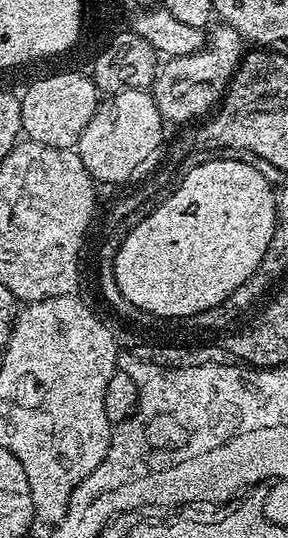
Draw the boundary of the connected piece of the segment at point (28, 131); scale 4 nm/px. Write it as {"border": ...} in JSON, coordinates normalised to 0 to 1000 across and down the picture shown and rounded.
{"border":[[[299,134],[288,136],[191,136],[181,143],[149,143],[115,152],[73,173],[66,197],[76,245],[104,260],[201,277],[271,271],[274,253],[295,243],[309,221],[323,221],[330,201],[351,186],[351,173],[319,145]]]}

